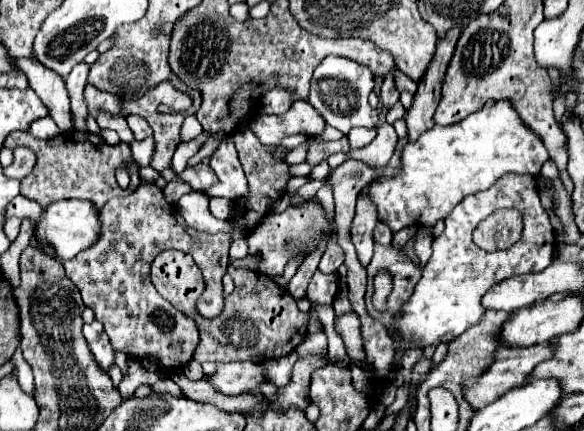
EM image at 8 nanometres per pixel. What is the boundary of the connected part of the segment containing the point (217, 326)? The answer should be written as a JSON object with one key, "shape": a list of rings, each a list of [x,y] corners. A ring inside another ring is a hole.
{"shape":[[[230,266],[230,276],[234,278],[234,292],[224,300],[224,310],[220,316],[208,320],[194,314],[200,342],[196,346],[196,362],[236,362],[252,360],[266,362],[268,358],[280,358],[280,354],[292,352],[308,334],[308,314],[300,312],[296,300],[276,286],[268,276],[256,274],[252,270]]]}

